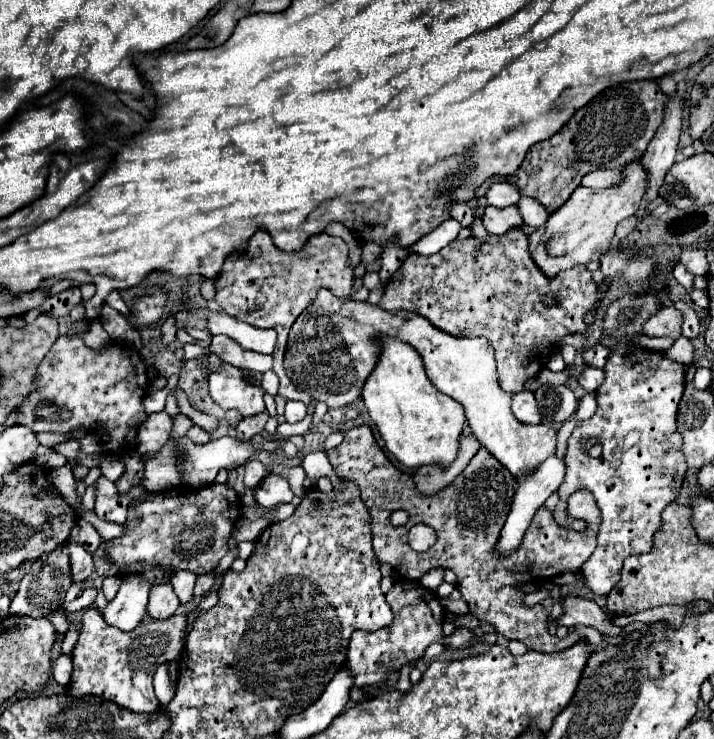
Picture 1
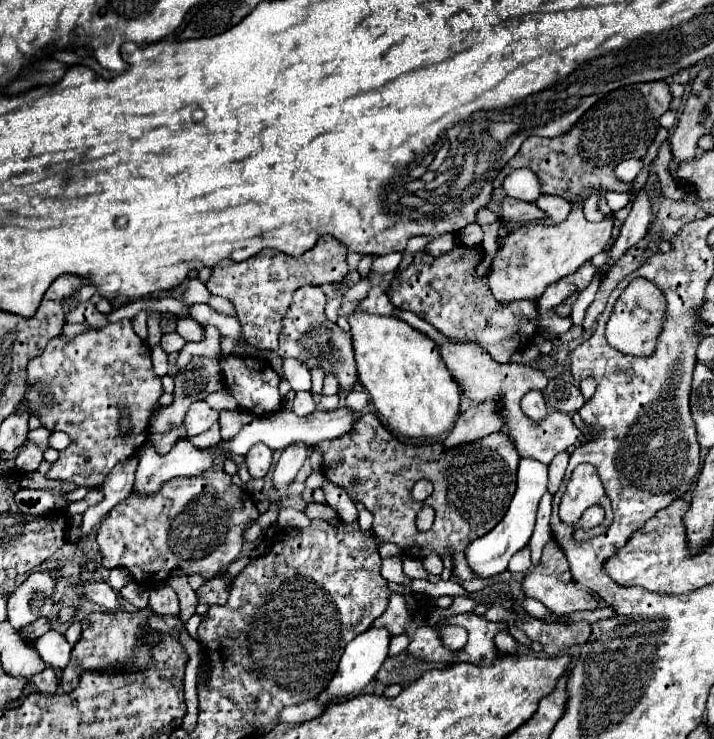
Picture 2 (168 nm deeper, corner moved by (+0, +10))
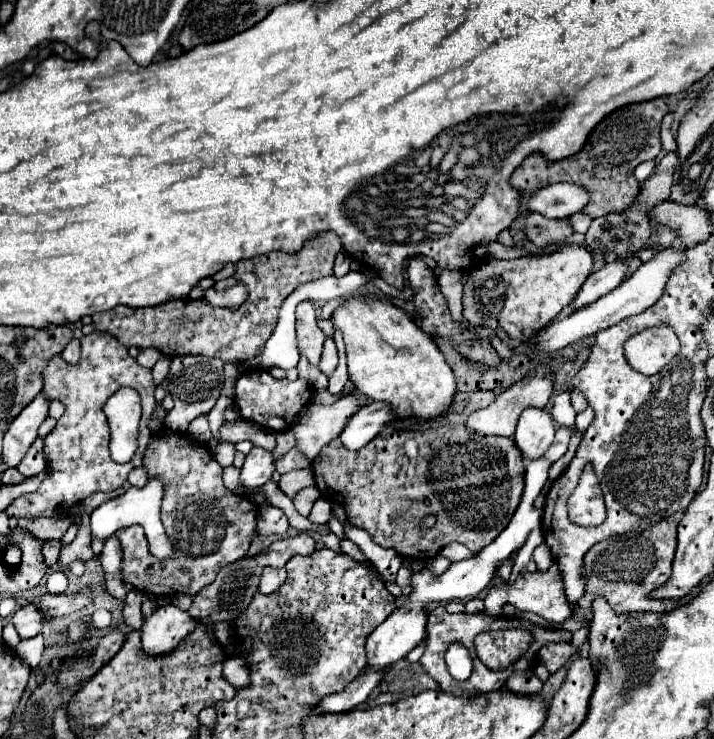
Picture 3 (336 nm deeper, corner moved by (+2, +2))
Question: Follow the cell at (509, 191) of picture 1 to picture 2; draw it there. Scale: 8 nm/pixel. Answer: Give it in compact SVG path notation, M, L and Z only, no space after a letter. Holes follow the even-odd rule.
M527 168L513 170L505 178L505 192L507 192L507 196L525 200L525 202L535 202L539 198L539 194L543 194L539 178Z

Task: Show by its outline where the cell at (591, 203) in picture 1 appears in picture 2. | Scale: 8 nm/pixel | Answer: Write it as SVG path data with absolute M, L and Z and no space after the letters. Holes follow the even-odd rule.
M581 198L579 202L573 202L573 210L571 210L569 218L565 222L561 222L561 224L555 224L555 226L543 226L543 224L523 226L519 230L513 230L505 238L505 244L495 254L495 258L491 262L491 272L487 276L489 288L491 288L491 292L495 294L495 298L499 302L503 302L503 304L511 304L515 300L535 300L537 302L543 296L543 292L545 292L547 286L559 282L561 278L565 278L569 274L575 274L587 260L591 260L595 254L603 252L605 244L611 238L613 220L611 218L605 218L603 222L589 222L583 216L583 202L585 202L585 198Z

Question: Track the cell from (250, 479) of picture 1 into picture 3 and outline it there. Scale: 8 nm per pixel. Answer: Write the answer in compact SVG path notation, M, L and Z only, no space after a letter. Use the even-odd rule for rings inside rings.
M255 446L247 454L245 464L241 468L241 484L247 486L247 488L259 488L267 480L271 480L273 470L275 470L275 464L273 464L271 452Z

